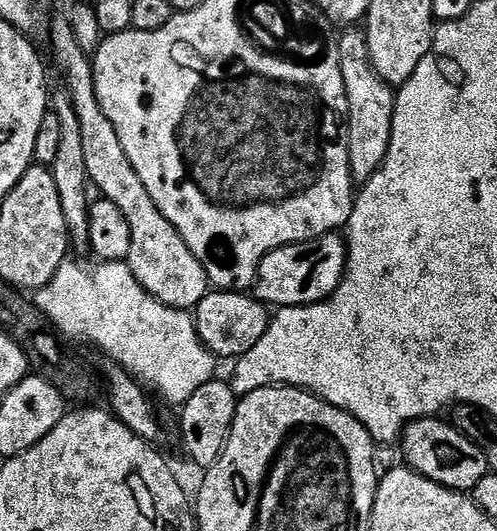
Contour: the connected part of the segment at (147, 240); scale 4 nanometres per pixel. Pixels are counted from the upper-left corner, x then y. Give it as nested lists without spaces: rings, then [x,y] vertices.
[[[61,18],[49,28],[49,48],[53,51],[53,64],[61,75],[64,91],[69,94],[73,104],[75,118],[79,118],[79,131],[83,136],[83,162],[89,175],[89,184],[97,187],[104,199],[115,202],[129,223],[129,258],[128,265],[137,279],[139,286],[151,294],[159,302],[169,308],[192,310],[210,291],[211,285],[205,267],[187,250],[180,234],[163,218],[163,214],[151,202],[151,194],[143,182],[139,182],[139,174],[135,174],[135,166],[123,154],[123,146],[119,142],[119,134],[115,134],[115,126],[103,114],[93,86],[93,61],[78,44],[68,19]]]

